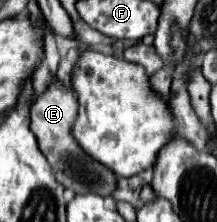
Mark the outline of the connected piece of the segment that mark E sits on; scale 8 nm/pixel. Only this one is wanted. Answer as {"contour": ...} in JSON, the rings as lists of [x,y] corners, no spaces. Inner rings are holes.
{"contour":[[[52,84],[42,96],[36,98],[36,102],[30,108],[30,130],[34,132],[38,140],[40,152],[46,156],[54,178],[74,194],[98,194],[102,198],[112,196],[118,180],[116,174],[110,168],[102,168],[100,162],[96,162],[92,156],[86,156],[82,152],[80,144],[72,136],[72,126],[78,116],[78,102],[72,90],[66,90],[60,84]]]}

